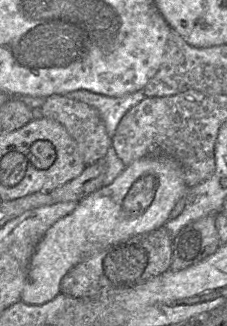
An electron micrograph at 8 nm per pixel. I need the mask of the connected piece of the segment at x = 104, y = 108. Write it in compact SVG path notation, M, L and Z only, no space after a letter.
M83 89L70 92L64 96L95 108L99 112L111 139L123 116L145 97L142 90L121 97L110 97Z

